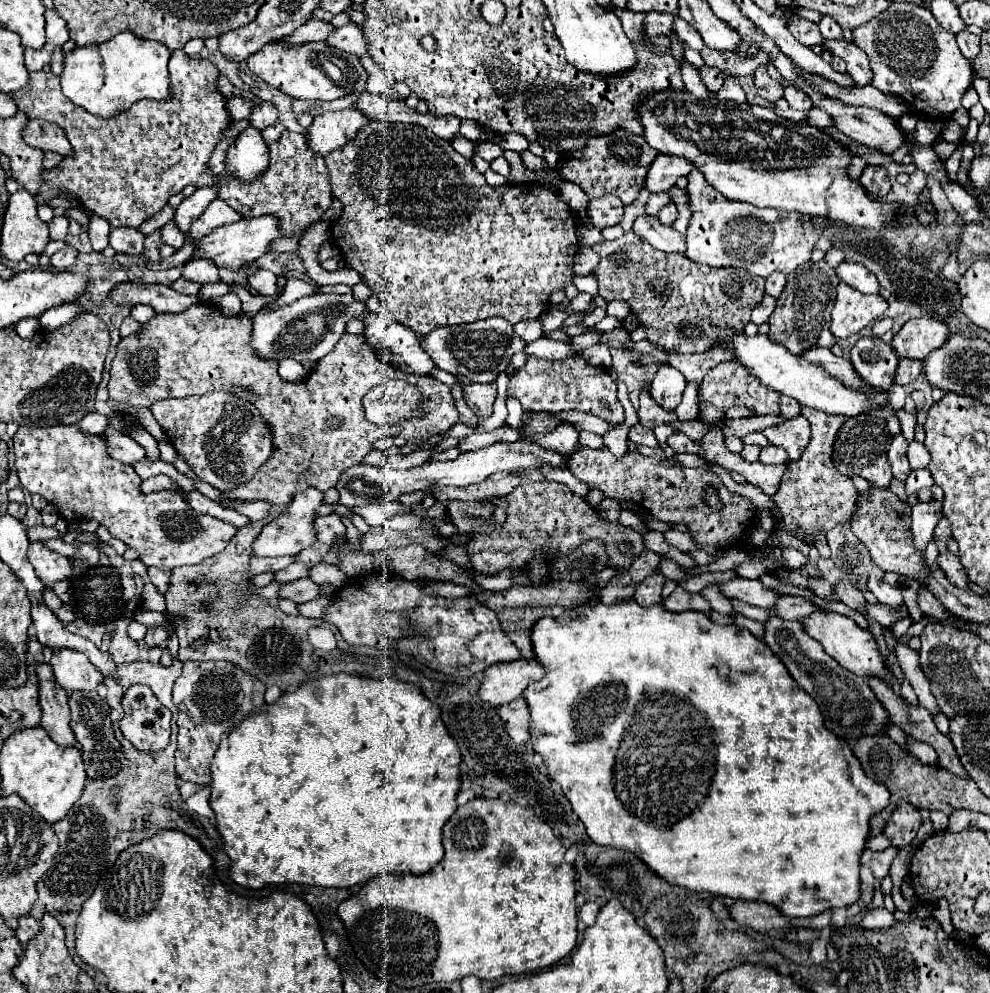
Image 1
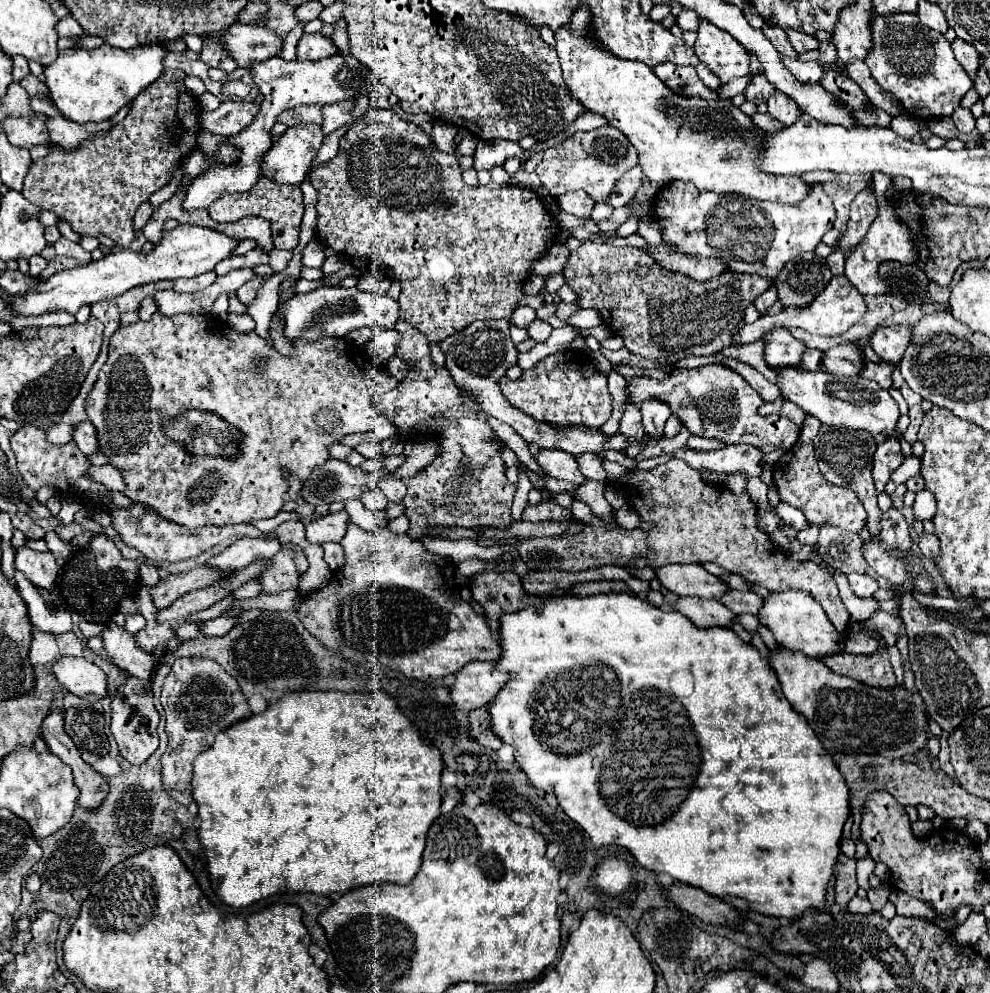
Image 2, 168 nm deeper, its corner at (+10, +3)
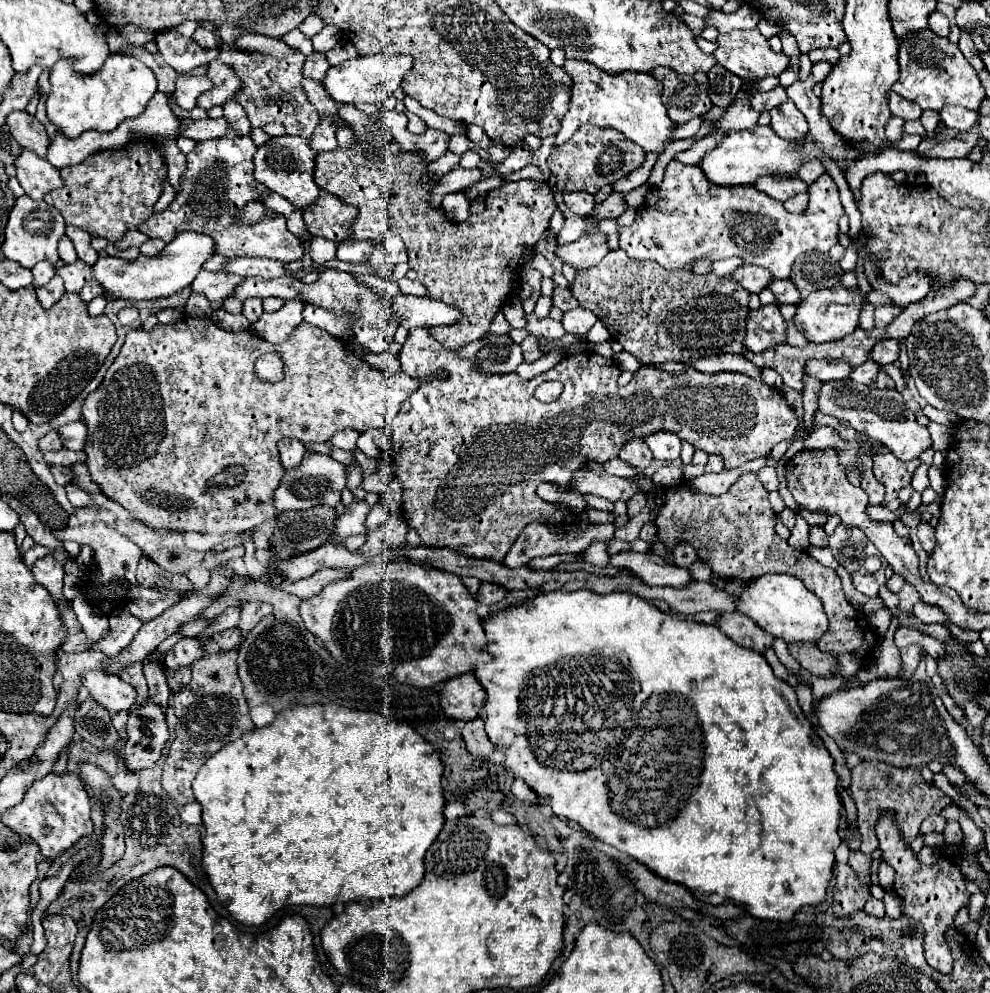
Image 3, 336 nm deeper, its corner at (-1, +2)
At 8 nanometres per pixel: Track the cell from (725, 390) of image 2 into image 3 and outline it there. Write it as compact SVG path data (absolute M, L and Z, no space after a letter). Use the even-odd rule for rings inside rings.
M412 328L408 332L408 338L400 350L400 364L402 364L402 372L406 372L408 376L412 378L420 378L420 390L416 390L408 400L402 402L400 406L400 412L396 414L396 418L392 420L392 424L388 426L388 432L390 432L390 442L392 442L392 454L394 454L394 460L396 460L396 466L398 466L398 472L396 476L402 480L402 488L404 488L404 494L402 494L402 500L404 500L404 514L406 514L406 520L408 520L408 526L414 528L422 542L430 548L452 548L464 556L472 556L472 558L490 558L490 560L496 560L496 562L502 562L502 558L506 556L506 552L510 550L510 546L514 544L514 540L520 536L522 528L528 524L528 522L542 522L542 520L548 520L548 522L562 522L564 514L560 510L554 508L554 504L548 504L544 502L538 494L536 494L536 486L540 482L552 482L552 484L564 484L568 486L572 482L572 472L576 472L578 468L584 466L584 462L588 460L598 460L598 462L606 462L614 456L618 456L620 448L624 446L626 440L634 438L634 436L650 436L658 430L668 430L668 432L674 432L676 436L680 436L680 440L688 440L694 444L694 448L700 448L708 454L720 454L726 462L726 468L736 468L740 464L744 464L746 460L754 460L754 458L764 458L770 454L770 450L782 442L782 440L788 440L794 436L796 428L798 428L798 420L796 420L796 414L794 410L786 404L784 396L776 390L776 388L770 388L766 386L764 382L758 382L758 380L752 380L748 378L746 374L740 374L740 372L716 372L716 374L704 374L704 372L698 372L698 370L692 370L692 368L686 368L684 372L678 372L678 374L672 374L672 372L664 372L664 370L658 370L654 366L640 366L638 372L634 374L634 378L630 380L628 386L620 388L617 384L618 377L621 370L612 362L612 360L606 360L598 354L594 354L592 350L588 352L580 352L580 354L568 354L564 356L554 368L550 368L548 372L540 374L538 378L532 378L532 380L522 380L516 372L514 374L482 374L482 372L476 372L474 370L474 360L464 360L464 358L458 358L456 352L440 346L438 340L434 340L430 336L428 330L424 328ZM444 370L446 372L446 378L438 378L436 374ZM546 380L560 380L564 384L564 390L560 394L560 398L556 402L550 402L550 404L544 404L544 402L538 402L534 400L534 390L540 382L546 382ZM542 518L542 520L540 520Z

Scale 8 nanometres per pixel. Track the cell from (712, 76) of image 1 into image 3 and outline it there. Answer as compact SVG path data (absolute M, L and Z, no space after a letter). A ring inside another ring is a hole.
M658 66L652 74L664 84L662 102L676 124L686 124L694 116L712 108L706 74L676 74L666 66Z

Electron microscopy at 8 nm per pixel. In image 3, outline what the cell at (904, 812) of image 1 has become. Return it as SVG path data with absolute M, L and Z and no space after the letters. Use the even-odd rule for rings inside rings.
M880 814L880 822L876 824L876 836L880 840L882 860L896 870L894 890L904 902L904 910L902 910L904 916L910 916L924 926L924 954L928 964L942 974L950 974L953 959L945 940L945 932L948 926L952 926L956 912L970 900L970 892L966 890L966 878L960 866L952 862L948 856L942 856L938 862L930 866L922 864L914 854L914 850L904 842L904 838L900 838L900 830L896 830L896 822L892 822L892 814Z

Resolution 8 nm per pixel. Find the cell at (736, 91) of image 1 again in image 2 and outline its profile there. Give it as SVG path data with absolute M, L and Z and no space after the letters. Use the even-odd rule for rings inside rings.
M701 19L701 25L697 29L697 41L693 47L699 61L713 69L713 73L721 77L721 83L751 73L751 53L735 37L709 25L709 21L705 19Z

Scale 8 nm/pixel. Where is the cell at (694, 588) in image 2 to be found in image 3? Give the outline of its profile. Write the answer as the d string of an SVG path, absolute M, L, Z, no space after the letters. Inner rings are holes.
M618 552L618 554L610 556L610 564L616 568L632 570L648 586L684 588L684 586L688 586L688 582L692 582L692 574L688 568L680 568L676 564L666 564L656 554Z

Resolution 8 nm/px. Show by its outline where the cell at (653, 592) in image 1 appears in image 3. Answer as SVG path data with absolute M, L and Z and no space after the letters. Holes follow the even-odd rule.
M486 582L482 584L480 592L476 594L478 602L480 602L480 604L484 604L484 606L498 604L498 602L506 600L506 596L508 596L508 590L506 590L504 586L498 586L498 584L486 584Z

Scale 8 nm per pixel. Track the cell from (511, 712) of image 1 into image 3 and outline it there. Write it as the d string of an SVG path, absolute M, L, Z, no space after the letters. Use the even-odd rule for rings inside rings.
M478 716L472 722L466 722L462 728L462 738L468 746L468 752L476 754L476 756L490 756L496 752L496 746L490 742L490 738L484 732L484 720L482 716Z

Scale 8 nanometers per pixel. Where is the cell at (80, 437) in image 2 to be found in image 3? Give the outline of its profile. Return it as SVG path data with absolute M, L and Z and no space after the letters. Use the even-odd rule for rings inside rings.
M70 422L58 428L58 434L62 436L64 446L68 450L84 450L86 440L88 440L88 428L84 426L84 422Z

